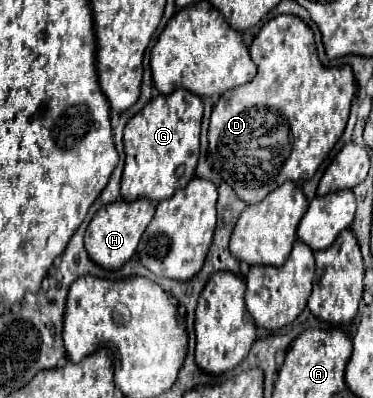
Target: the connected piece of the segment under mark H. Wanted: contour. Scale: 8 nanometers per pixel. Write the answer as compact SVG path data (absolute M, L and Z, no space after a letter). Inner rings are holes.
M143 197L137 201L113 201L113 203L103 205L95 213L95 217L91 219L85 231L85 249L91 261L101 265L103 269L113 269L113 271L119 269L135 253L145 227L153 219L153 213L155 213L155 205Z

